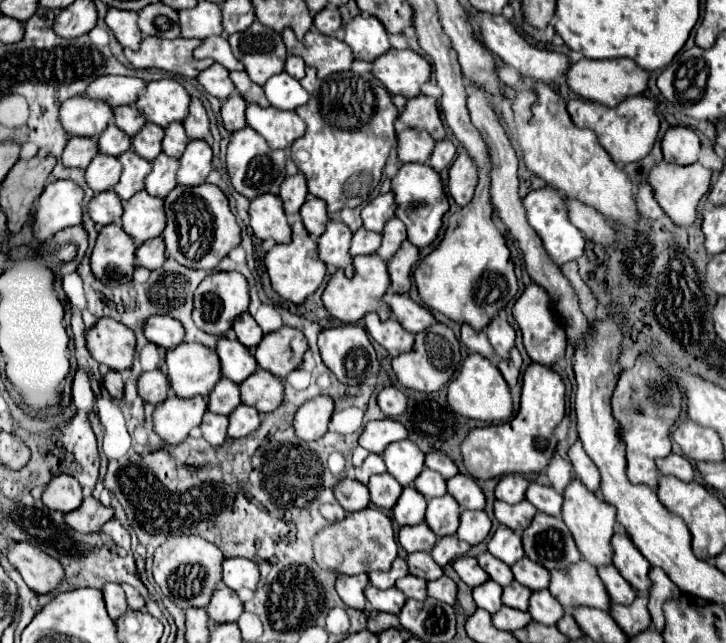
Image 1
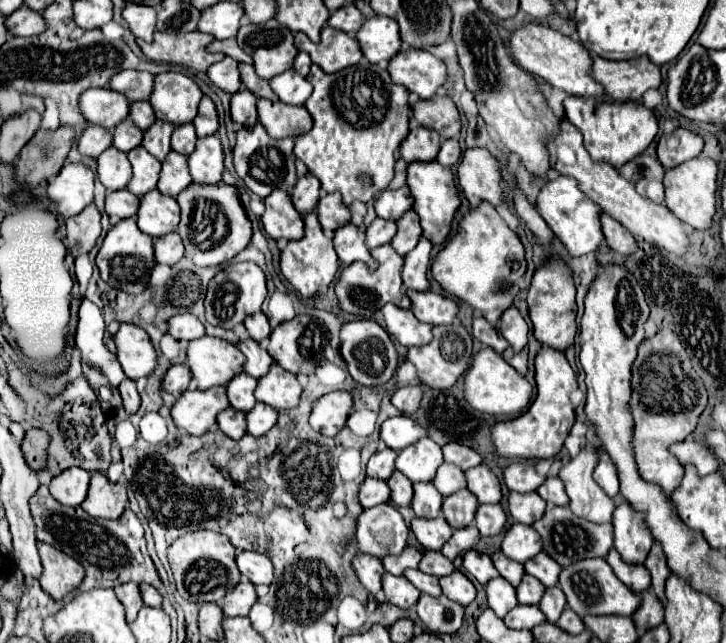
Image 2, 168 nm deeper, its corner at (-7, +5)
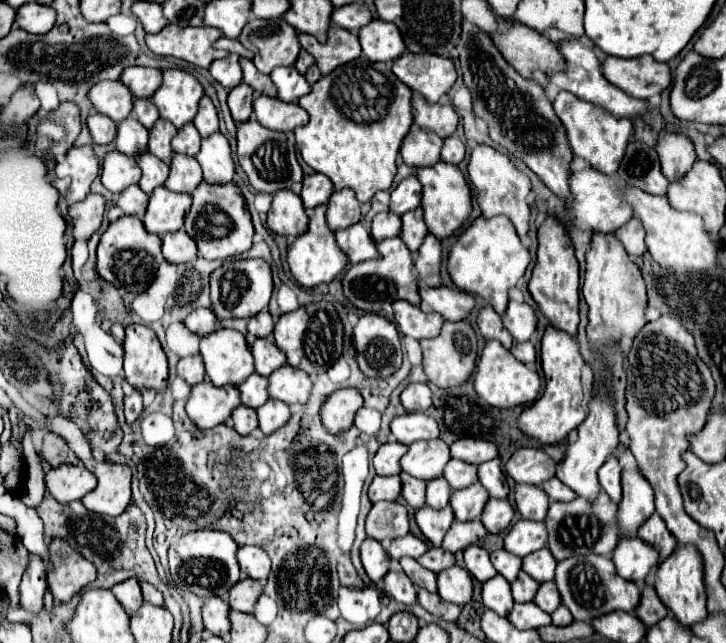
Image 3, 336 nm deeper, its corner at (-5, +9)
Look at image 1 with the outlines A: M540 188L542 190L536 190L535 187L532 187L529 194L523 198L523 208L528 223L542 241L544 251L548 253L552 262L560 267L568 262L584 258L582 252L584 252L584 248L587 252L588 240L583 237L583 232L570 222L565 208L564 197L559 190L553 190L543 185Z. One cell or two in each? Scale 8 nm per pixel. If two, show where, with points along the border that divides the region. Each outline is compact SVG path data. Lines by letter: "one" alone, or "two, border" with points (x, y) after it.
A: one

